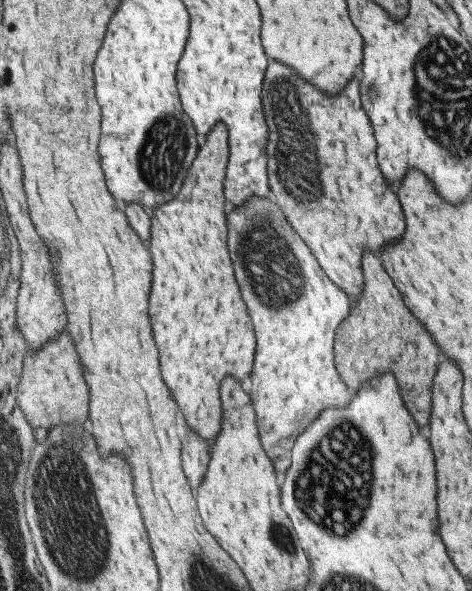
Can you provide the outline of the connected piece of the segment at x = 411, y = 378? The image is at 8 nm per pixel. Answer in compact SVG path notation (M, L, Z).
M364 252L362 256L362 276L364 292L352 301L349 313L334 336L333 356L338 376L348 388L358 390L364 380L389 372L396 378L406 410L418 426L424 426L430 414L430 388L438 362L438 350L420 322L402 304L398 290L382 270L378 258L370 252Z

